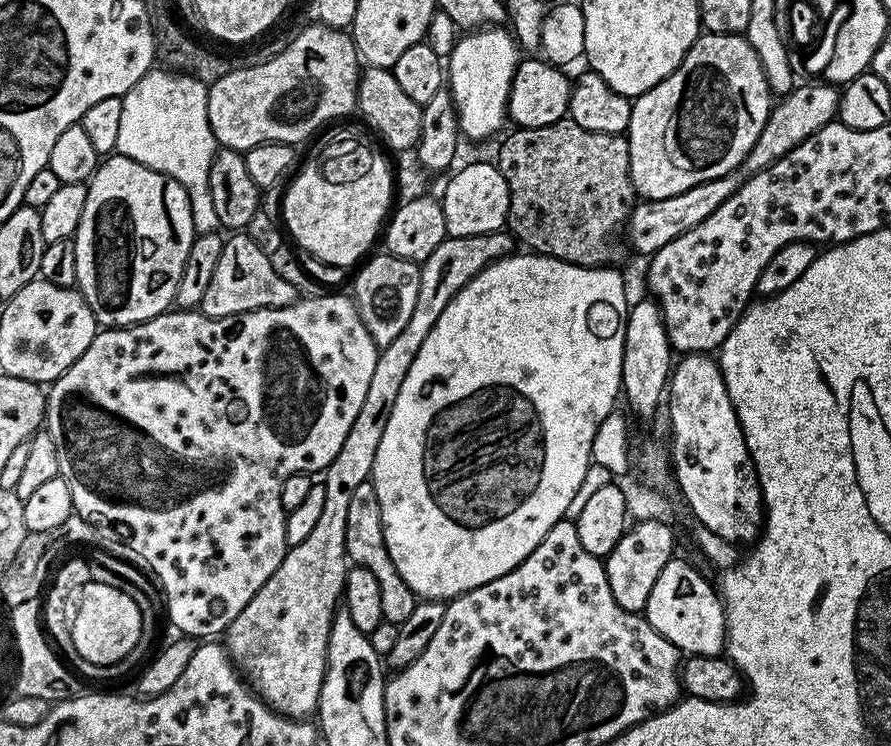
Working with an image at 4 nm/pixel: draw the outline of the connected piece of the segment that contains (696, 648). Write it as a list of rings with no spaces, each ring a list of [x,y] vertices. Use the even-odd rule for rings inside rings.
[[[674,558],[662,566],[662,574],[658,574],[658,582],[654,582],[654,590],[650,590],[646,619],[658,634],[665,636],[681,653],[694,656],[719,656],[726,648],[726,625],[724,622],[724,606],[717,589],[708,585],[708,580],[696,568],[691,568],[686,561]]]

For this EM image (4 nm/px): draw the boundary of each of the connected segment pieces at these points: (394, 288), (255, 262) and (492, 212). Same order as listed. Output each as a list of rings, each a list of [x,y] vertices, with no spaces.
[[[383,254],[365,259],[359,265],[360,273],[352,284],[350,295],[356,302],[356,308],[370,330],[370,338],[374,338],[377,349],[390,346],[399,332],[410,322],[410,314],[414,314],[414,305],[418,303],[418,282],[420,281],[420,264],[414,260],[398,258],[391,254]]]
[[[232,234],[224,241],[222,258],[218,258],[218,267],[214,270],[214,278],[210,278],[210,287],[199,311],[206,316],[237,316],[259,308],[281,308],[293,304],[296,299],[298,290],[274,271],[272,257],[258,250],[248,235]]]
[[[492,163],[468,164],[465,168],[459,168],[447,177],[448,185],[444,188],[444,196],[442,195],[448,236],[501,231],[508,219],[508,187],[499,167]]]

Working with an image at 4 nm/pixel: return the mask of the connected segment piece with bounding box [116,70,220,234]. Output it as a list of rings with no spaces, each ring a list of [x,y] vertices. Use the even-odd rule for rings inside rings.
[[[150,70],[122,97],[122,123],[118,125],[118,142],[116,152],[126,158],[134,158],[134,162],[142,162],[142,166],[150,166],[150,170],[158,170],[170,178],[174,178],[188,191],[192,217],[197,233],[214,232],[220,228],[218,213],[214,210],[214,202],[210,198],[210,166],[216,156],[218,145],[216,135],[210,130],[208,117],[208,85],[193,76],[184,76],[171,70]]]

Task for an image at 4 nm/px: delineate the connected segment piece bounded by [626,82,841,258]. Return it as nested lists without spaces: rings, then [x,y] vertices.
[[[823,82],[802,84],[793,87],[792,91],[781,99],[784,101],[781,104],[779,101],[768,113],[766,126],[762,126],[762,134],[758,134],[758,142],[754,142],[750,154],[744,160],[742,171],[727,172],[710,182],[698,182],[698,186],[690,186],[690,190],[682,194],[674,194],[670,198],[641,199],[633,207],[626,221],[628,240],[632,243],[633,250],[641,252],[644,258],[650,258],[658,250],[662,250],[666,242],[674,242],[674,238],[686,234],[686,230],[694,230],[698,222],[704,222],[706,218],[710,218],[710,214],[714,214],[714,210],[718,210],[718,206],[722,206],[722,202],[726,202],[730,194],[739,190],[746,177],[766,170],[766,166],[778,162],[778,158],[794,150],[794,146],[810,138],[810,134],[822,130],[822,126],[833,123],[840,110],[841,89],[837,85]]]

